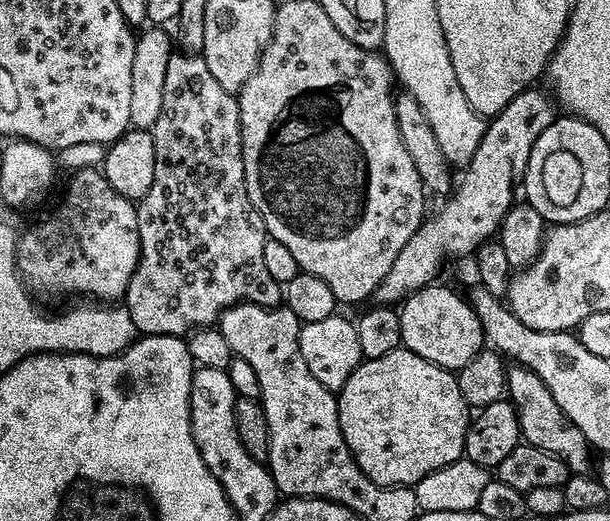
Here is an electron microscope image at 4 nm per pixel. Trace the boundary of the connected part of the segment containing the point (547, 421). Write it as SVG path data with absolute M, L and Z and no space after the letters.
M515 364L506 370L506 391L509 403L518 414L521 440L564 459L571 473L587 472L586 464L590 461L592 447L584 439L584 431L580 431L580 427L576 427L576 423L572 423L572 419L568 419L564 411L560 411L560 403L556 403L556 399L552 399L552 391L544 387L544 379L540 379L540 375L536 375L531 369Z

